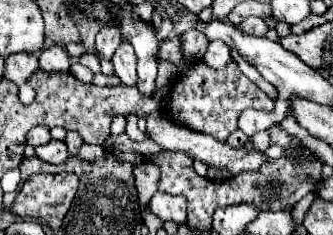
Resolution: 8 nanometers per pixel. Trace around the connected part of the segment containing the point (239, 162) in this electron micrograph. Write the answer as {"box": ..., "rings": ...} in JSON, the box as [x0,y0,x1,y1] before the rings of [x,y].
{"box":[146,112,270,174],"rings":[[[154,112],[152,116],[146,116],[146,132],[148,136],[160,144],[164,150],[168,152],[184,152],[188,154],[192,160],[202,160],[204,164],[208,166],[216,166],[216,168],[224,168],[232,174],[240,174],[240,172],[248,172],[248,170],[260,170],[266,162],[270,162],[270,158],[266,158],[264,152],[258,152],[258,150],[244,150],[244,148],[230,148],[228,144],[224,142],[218,142],[214,140],[212,136],[206,136],[202,132],[194,132],[190,128],[182,128],[170,120],[164,118],[162,112]]]}

